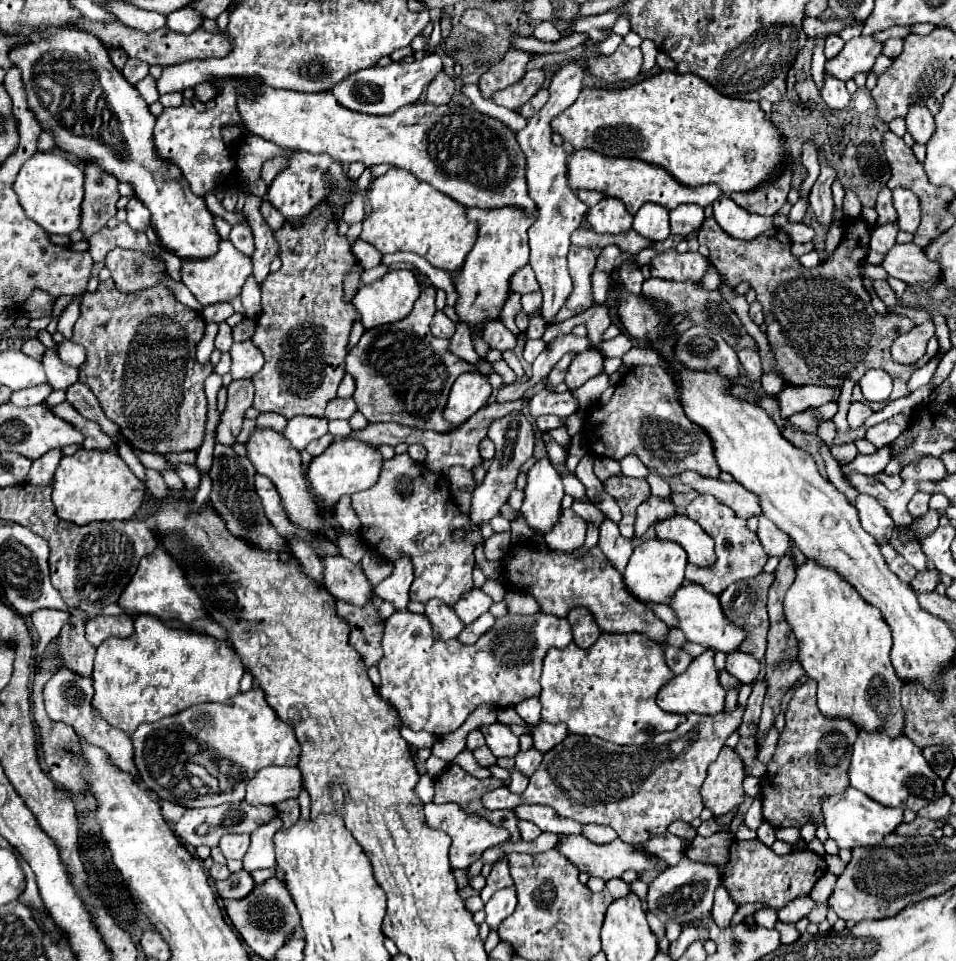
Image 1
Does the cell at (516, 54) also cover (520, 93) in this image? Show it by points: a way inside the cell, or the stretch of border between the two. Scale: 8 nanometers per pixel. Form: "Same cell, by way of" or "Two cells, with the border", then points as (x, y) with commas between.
Two cells, with the border (492, 100), (494, 93), (515, 85), (524, 77), (526, 72)

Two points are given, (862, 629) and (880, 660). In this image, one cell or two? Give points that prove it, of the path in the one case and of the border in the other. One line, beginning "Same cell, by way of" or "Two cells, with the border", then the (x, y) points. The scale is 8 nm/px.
Same cell, by way of (868, 647)

